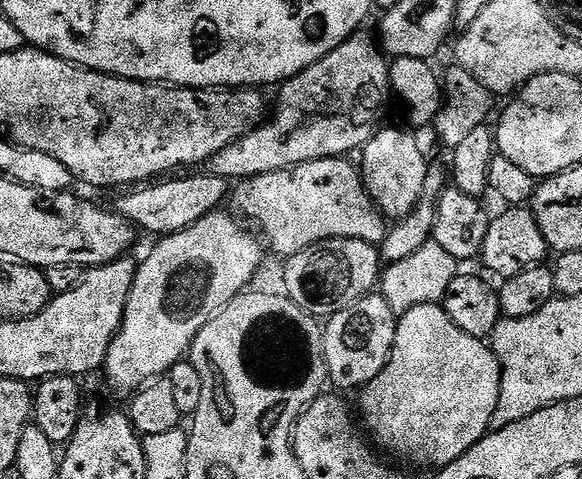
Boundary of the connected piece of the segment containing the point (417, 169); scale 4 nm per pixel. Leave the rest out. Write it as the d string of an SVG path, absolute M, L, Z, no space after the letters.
M381 127L380 131L370 138L370 142L362 149L358 156L358 167L364 177L364 189L370 194L381 214L389 221L399 222L407 218L416 209L420 197L424 194L424 179L430 167L430 161L424 157L420 144L411 136L411 131L403 132L400 128Z

